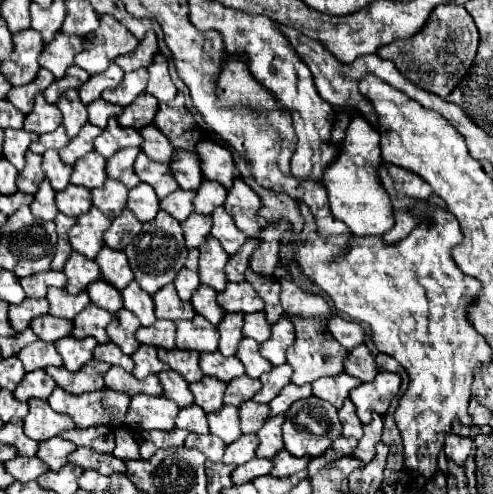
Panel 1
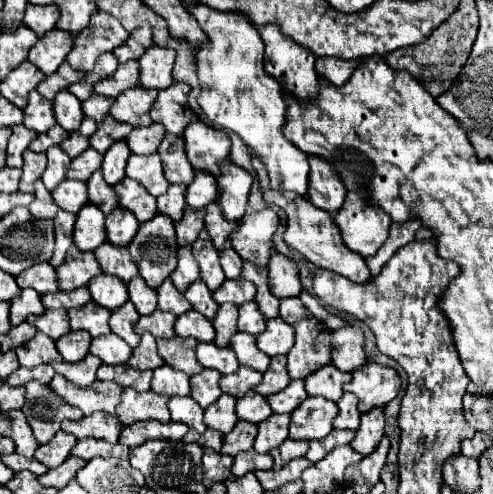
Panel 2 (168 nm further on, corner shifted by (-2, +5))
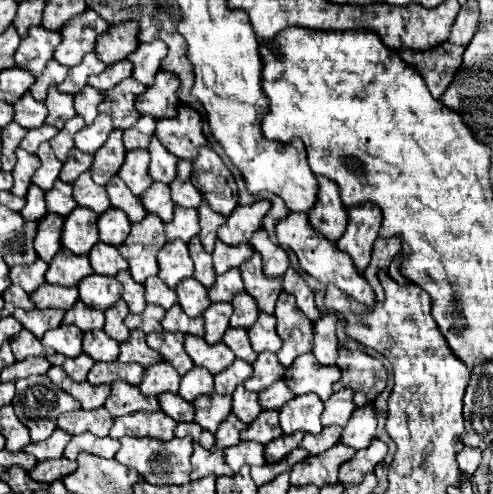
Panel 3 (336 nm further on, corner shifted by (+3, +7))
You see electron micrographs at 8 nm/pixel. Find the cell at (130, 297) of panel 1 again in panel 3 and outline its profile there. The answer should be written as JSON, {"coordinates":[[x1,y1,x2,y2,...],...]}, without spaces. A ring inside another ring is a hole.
{"coordinates":[[122,270,116,274,116,280,122,284,122,298,126,300,130,312,140,314,146,308,146,300,144,300,144,286,134,282,128,270]]}

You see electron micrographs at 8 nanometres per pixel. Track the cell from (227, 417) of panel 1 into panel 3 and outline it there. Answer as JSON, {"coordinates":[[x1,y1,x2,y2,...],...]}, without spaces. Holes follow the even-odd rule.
{"coordinates":[[216,392,198,396,194,402,194,422,200,424,208,432,216,432,220,422,226,420,226,416,232,412,232,396,222,396]]}

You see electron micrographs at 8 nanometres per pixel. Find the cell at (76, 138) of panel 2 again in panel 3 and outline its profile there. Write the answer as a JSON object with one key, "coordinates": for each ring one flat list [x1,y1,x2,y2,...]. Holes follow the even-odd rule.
{"coordinates":[[60,130,60,132,50,140,50,146,52,146,56,158,58,158,60,162,64,162,64,160,68,158,68,152,74,148,74,140,72,140,72,136,68,134,68,130]]}

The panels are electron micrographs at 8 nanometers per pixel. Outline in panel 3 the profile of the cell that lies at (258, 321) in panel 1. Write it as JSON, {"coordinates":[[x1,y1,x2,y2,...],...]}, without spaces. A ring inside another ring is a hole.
{"coordinates":[[246,292,236,294,232,300,232,306,234,306,234,314,230,318,230,326,234,328,250,328,260,314,256,300]]}

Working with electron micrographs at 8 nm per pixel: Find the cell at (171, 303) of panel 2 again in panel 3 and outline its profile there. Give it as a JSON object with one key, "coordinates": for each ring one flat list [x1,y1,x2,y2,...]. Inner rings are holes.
{"coordinates":[[150,276,144,282,144,288,146,288,146,302,148,304,156,304,156,306,162,306,168,310,178,302,176,292,172,288,168,288,158,276]]}

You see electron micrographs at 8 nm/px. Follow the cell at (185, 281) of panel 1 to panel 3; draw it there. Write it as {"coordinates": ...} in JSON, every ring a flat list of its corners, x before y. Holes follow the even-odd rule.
{"coordinates":[[182,240,166,242,158,252,158,276,168,284,168,288,176,288,176,284,188,276,192,276,192,258,188,254,188,246]]}

